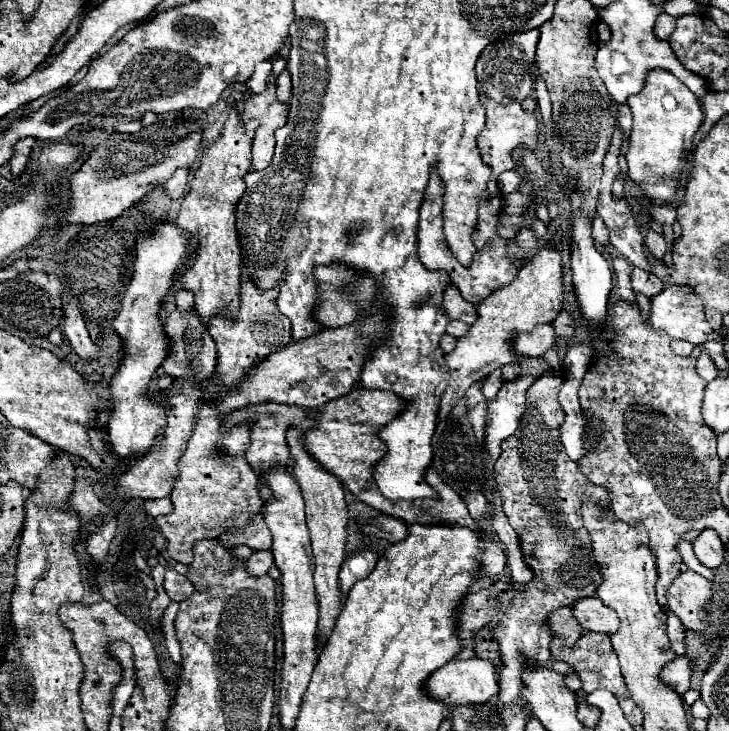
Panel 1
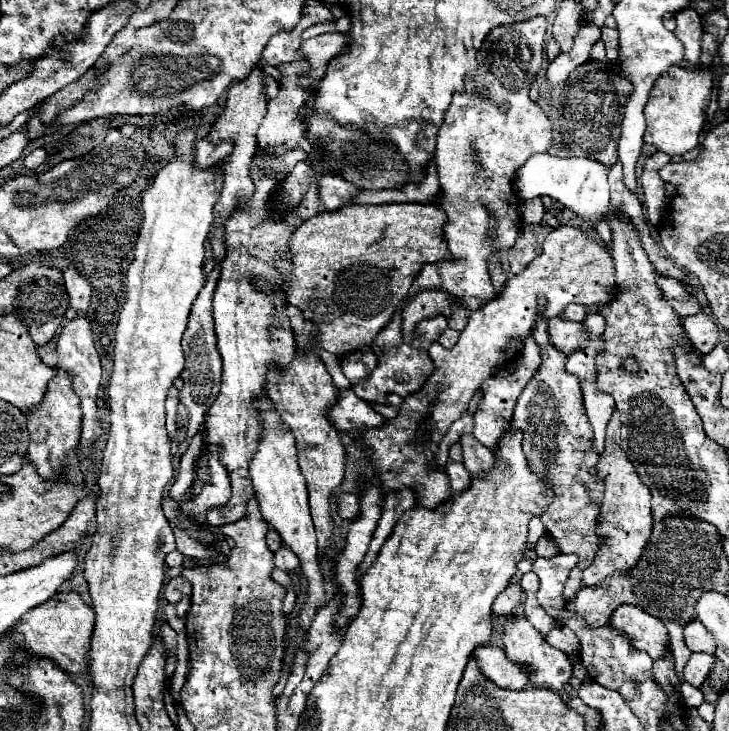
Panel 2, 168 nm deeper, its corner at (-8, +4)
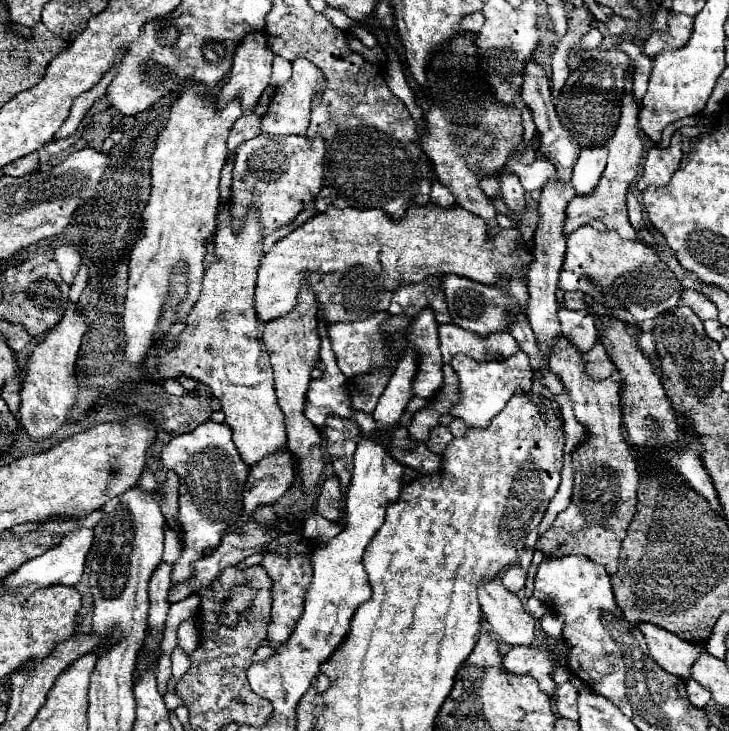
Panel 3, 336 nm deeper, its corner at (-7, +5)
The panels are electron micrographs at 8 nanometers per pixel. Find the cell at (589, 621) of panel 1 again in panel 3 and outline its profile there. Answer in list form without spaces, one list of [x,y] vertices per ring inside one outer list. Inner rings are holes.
[[[640,623],[638,629],[644,633],[650,655],[654,661],[664,667],[668,673],[690,679],[692,663],[702,655],[704,647],[698,647],[694,643],[688,643],[684,639],[678,639],[670,631],[662,627],[654,627],[650,623]]]

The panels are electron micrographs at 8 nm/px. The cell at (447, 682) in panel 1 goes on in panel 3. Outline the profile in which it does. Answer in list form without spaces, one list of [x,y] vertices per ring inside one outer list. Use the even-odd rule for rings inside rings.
[[[548,645],[534,647],[514,647],[504,655],[504,667],[514,675],[532,675],[546,695],[556,697],[556,683],[552,681],[552,671],[556,657]]]

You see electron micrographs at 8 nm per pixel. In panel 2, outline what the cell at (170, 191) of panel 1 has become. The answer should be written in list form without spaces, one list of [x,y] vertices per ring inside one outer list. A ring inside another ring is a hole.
[[[203,138],[197,142],[195,148],[195,170],[205,170],[209,166],[215,166],[217,162],[221,162],[221,158],[225,158],[227,154],[231,154],[231,144],[221,144],[221,146],[213,146],[209,138]]]

